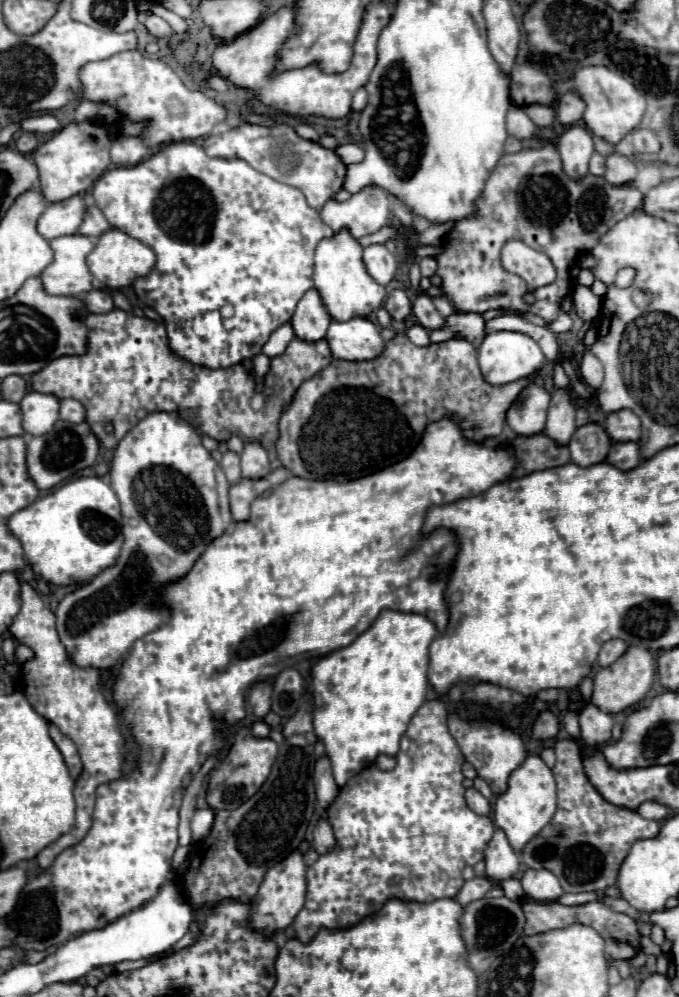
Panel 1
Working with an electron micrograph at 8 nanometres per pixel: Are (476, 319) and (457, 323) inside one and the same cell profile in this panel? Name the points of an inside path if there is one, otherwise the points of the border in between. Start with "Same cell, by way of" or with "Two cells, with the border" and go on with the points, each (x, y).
Same cell, by way of (466, 321)

